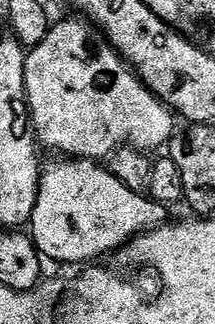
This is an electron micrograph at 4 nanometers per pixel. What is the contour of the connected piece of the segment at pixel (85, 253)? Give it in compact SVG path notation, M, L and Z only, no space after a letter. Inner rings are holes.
M87 165L50 171L50 178L44 181L44 207L46 203L46 233L54 237L54 248L47 248L45 254L60 263L79 265L109 249L137 242L145 233L175 224L172 206L133 193L109 168Z

